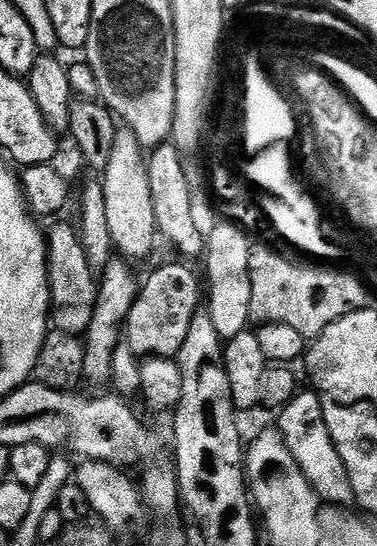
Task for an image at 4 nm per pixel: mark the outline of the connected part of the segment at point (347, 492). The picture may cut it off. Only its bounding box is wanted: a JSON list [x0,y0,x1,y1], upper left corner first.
[276,388,354,506]

